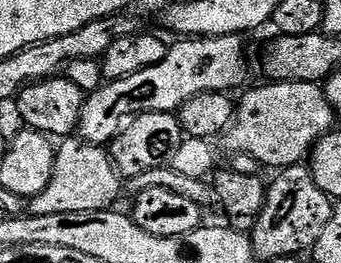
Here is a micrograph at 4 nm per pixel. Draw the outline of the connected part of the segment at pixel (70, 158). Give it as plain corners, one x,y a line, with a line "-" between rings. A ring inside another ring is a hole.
66,137
57,144
54,153
52,181
28,203
29,214
88,213
108,211
124,193
124,179
110,160
109,150
97,143
85,143
81,137

